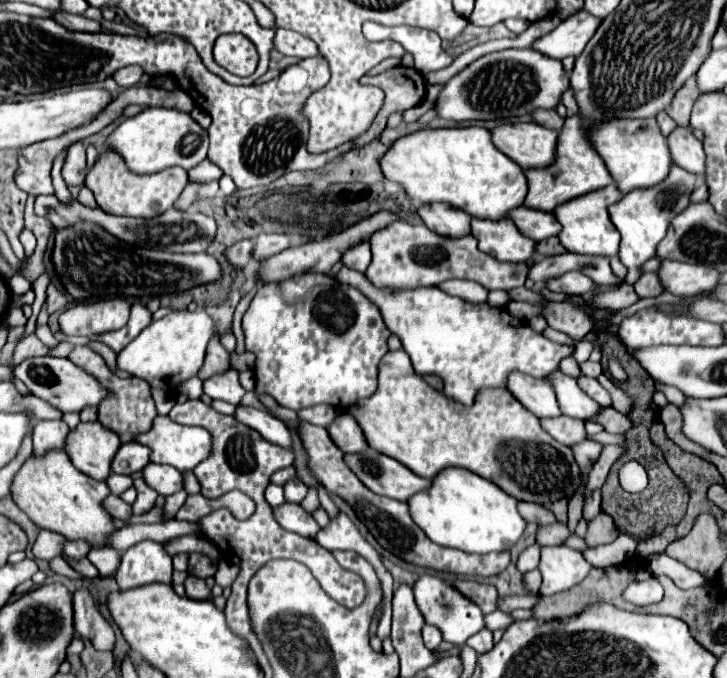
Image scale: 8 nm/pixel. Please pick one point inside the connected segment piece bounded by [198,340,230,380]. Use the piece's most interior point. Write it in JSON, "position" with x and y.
{"position":[217,360]}

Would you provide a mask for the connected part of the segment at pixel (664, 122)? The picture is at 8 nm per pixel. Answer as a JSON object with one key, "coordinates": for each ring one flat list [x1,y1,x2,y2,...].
{"coordinates":[[660,112,660,114,656,116,656,120,658,120,658,126,660,126,660,130,662,130,664,136,670,136,670,132,676,130,676,122,674,122,666,112]]}

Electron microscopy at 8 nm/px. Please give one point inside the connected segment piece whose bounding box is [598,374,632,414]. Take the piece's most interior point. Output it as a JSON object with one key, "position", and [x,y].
{"position":[621,401]}

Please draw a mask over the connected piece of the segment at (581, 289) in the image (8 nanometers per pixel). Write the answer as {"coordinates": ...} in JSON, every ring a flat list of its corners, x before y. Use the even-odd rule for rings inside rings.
{"coordinates":[[568,272,566,276,560,276,558,280,548,280,546,284,552,292,564,292,564,294,588,294,596,292,600,284,596,284,592,278,584,276,582,272]]}

